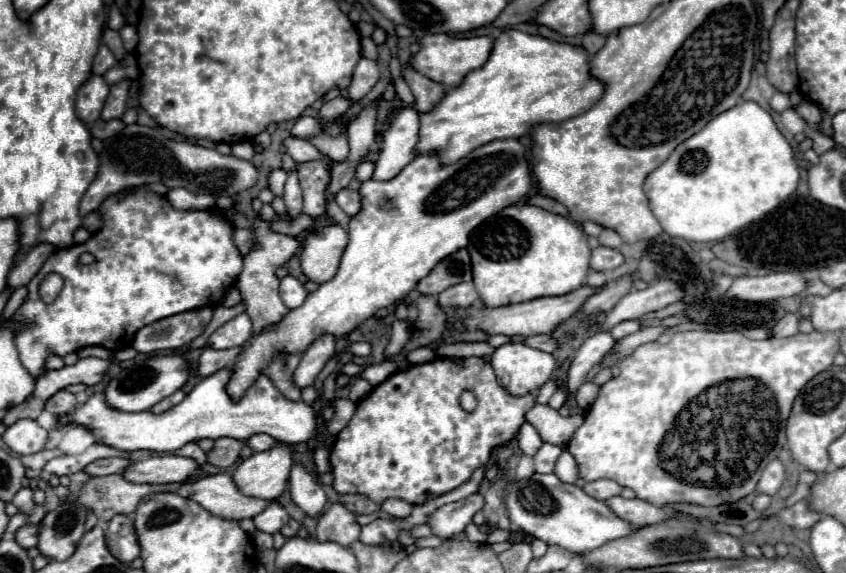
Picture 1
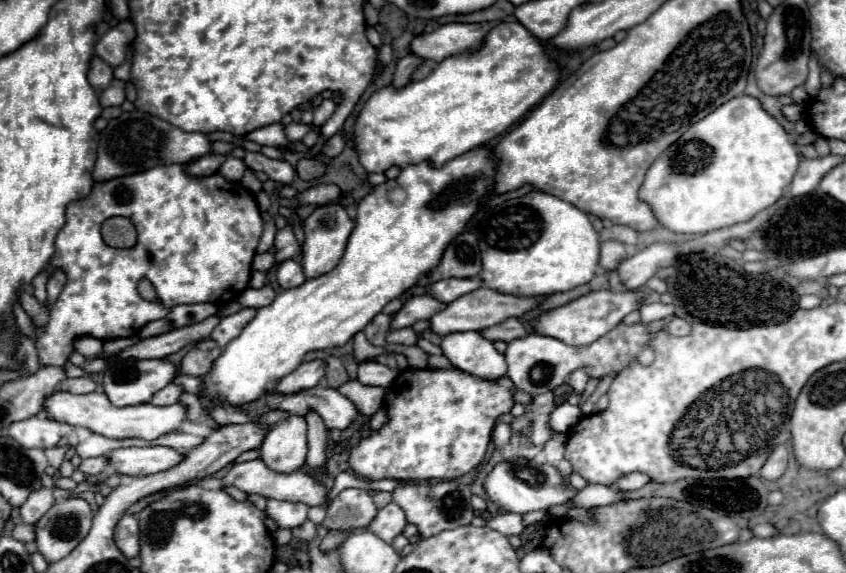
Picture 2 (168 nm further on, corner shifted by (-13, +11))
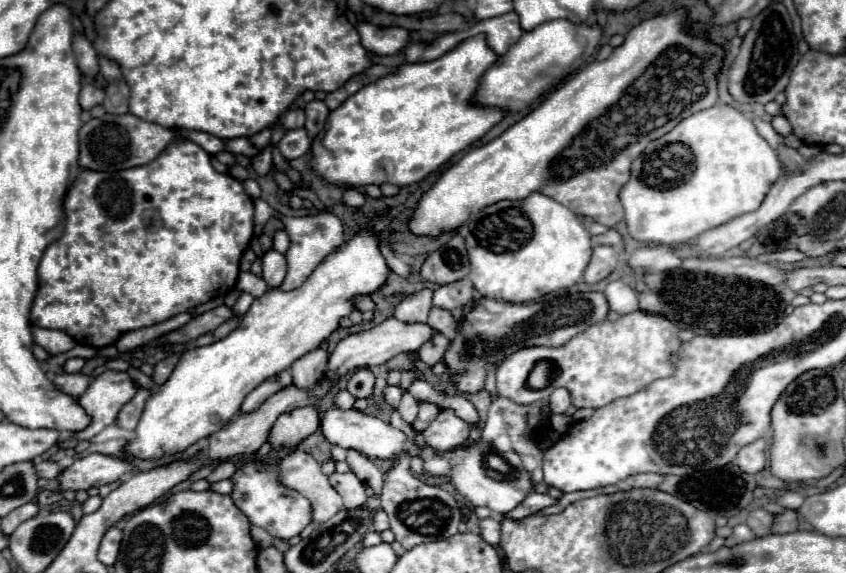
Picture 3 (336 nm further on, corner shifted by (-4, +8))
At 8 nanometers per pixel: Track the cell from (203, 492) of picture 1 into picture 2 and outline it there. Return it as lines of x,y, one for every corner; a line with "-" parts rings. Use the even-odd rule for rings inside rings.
257,458
251,462
243,462
243,464
233,464
233,468
227,472
227,476
221,480
223,486
235,486
247,494
261,494
265,498
275,498
275,500
289,500
289,502
303,502
307,506
325,506
329,500
327,488
313,476
309,474
305,468
299,468
297,472
275,472
271,468
267,468
267,464

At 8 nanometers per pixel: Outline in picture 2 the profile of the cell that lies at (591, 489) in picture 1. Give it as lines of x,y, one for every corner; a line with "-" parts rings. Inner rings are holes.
631,472
631,474
627,474
627,476
621,476
615,486
617,486
619,490
637,490
637,488
645,486
647,482
649,482
649,476
645,476
643,472

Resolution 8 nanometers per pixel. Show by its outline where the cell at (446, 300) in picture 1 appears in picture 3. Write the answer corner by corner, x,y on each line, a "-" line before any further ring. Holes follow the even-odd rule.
422,289
406,299
400,301
400,305
396,307
396,315
400,321
426,321
428,313
432,309
432,297
434,291
432,289

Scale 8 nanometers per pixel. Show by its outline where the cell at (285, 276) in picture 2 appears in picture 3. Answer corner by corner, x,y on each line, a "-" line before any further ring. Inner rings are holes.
270,249
262,257
262,277
268,287
280,287
286,277
286,259
282,253

